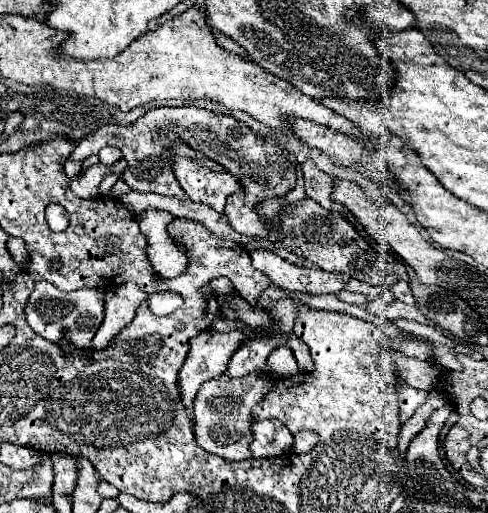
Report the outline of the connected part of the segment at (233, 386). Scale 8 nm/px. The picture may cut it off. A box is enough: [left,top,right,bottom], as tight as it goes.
[193,374,267,462]

